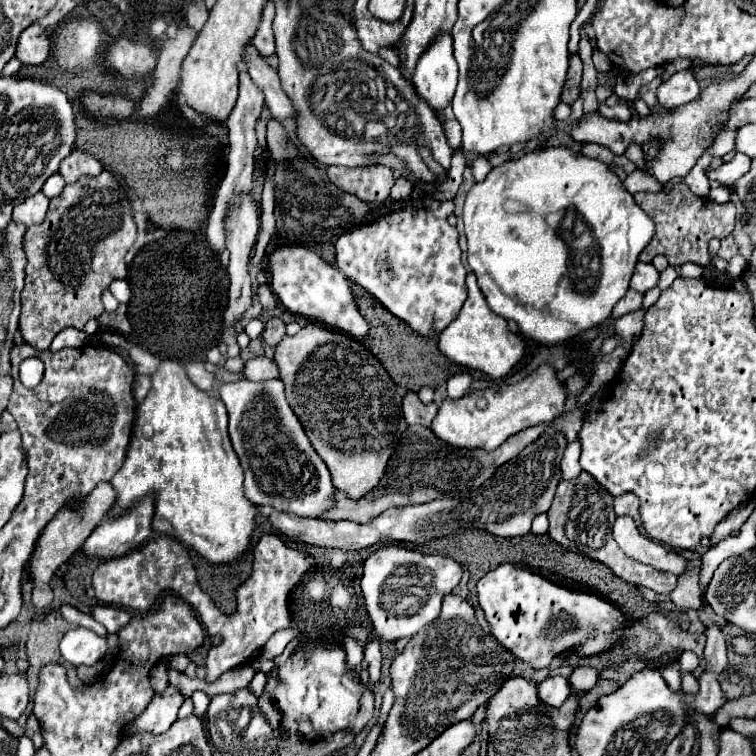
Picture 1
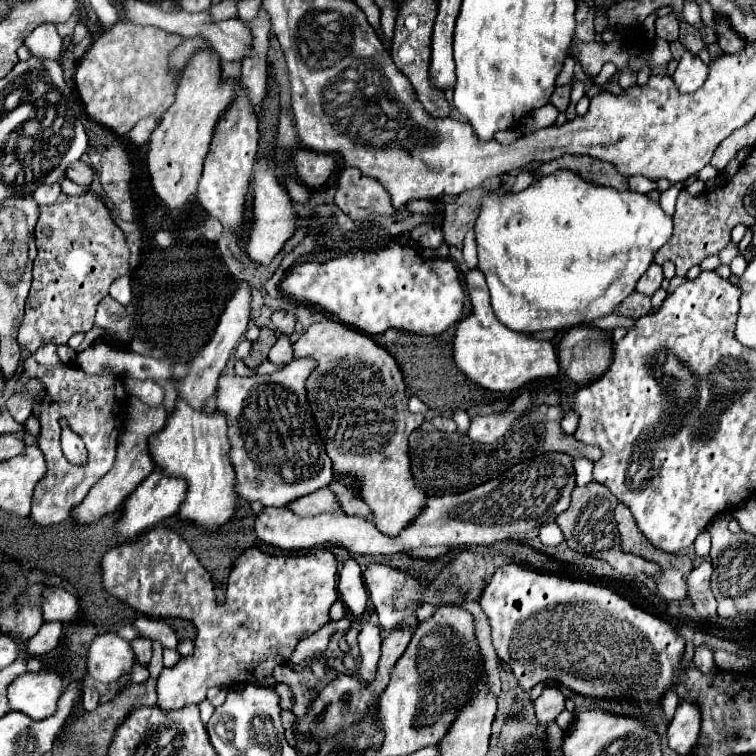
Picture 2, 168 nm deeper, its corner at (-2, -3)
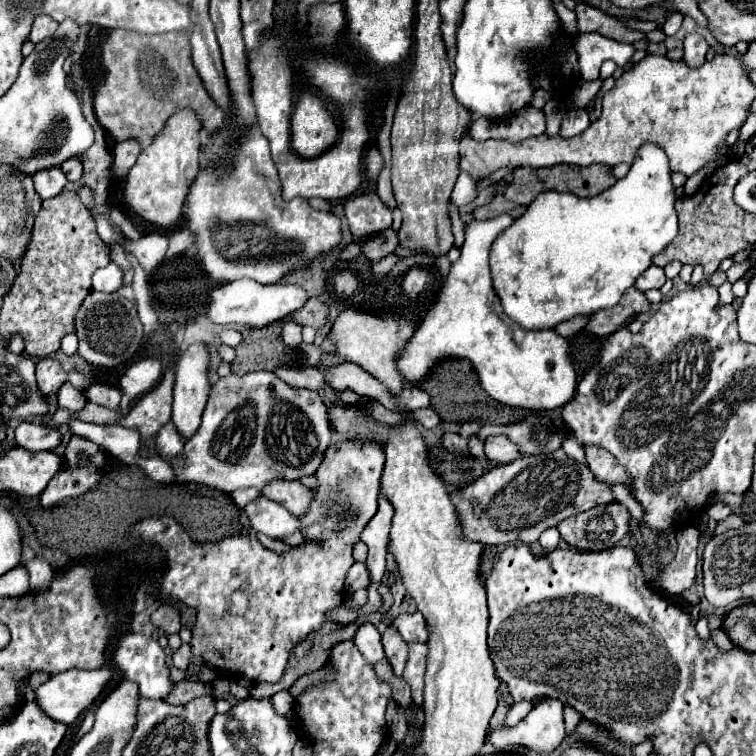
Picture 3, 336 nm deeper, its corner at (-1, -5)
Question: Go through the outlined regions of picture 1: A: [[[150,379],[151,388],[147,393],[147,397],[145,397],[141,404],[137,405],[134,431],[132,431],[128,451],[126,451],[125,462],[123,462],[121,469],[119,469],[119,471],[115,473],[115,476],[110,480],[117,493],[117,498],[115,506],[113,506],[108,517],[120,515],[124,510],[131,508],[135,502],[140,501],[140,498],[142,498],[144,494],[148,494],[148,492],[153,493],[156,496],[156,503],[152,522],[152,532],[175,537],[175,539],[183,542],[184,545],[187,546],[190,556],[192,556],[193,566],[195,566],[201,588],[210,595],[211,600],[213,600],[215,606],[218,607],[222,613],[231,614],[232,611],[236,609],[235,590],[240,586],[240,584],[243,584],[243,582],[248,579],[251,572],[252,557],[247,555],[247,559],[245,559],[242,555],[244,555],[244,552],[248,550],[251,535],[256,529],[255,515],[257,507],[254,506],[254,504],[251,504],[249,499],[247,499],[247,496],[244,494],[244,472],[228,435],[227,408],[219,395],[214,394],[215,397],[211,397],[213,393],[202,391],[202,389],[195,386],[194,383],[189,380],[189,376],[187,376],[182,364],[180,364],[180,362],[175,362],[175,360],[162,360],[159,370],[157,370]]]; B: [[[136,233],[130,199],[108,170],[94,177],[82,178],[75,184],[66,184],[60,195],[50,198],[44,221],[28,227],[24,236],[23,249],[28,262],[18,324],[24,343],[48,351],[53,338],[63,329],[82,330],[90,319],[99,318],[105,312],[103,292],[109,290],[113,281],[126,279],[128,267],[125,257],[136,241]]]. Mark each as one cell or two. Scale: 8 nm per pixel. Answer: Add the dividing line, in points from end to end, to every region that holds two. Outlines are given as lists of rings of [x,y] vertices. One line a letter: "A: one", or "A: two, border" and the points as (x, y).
A: two, border (189, 549), (195, 550), (212, 563), (224, 563), (241, 556)
B: one

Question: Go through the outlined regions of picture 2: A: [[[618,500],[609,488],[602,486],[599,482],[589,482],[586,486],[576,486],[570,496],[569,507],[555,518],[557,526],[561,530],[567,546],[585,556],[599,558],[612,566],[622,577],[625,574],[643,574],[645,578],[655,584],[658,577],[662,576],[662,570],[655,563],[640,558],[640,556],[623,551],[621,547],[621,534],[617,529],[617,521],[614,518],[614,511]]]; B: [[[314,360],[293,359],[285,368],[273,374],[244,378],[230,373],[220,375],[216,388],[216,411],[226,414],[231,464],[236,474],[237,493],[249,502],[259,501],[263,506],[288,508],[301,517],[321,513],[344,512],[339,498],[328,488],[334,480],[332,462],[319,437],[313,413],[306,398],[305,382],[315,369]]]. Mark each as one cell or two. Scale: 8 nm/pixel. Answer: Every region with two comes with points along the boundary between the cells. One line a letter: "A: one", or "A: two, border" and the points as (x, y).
A: one
B: two, border (327, 487), (320, 487), (315, 491), (299, 496), (292, 500), (288, 506)

